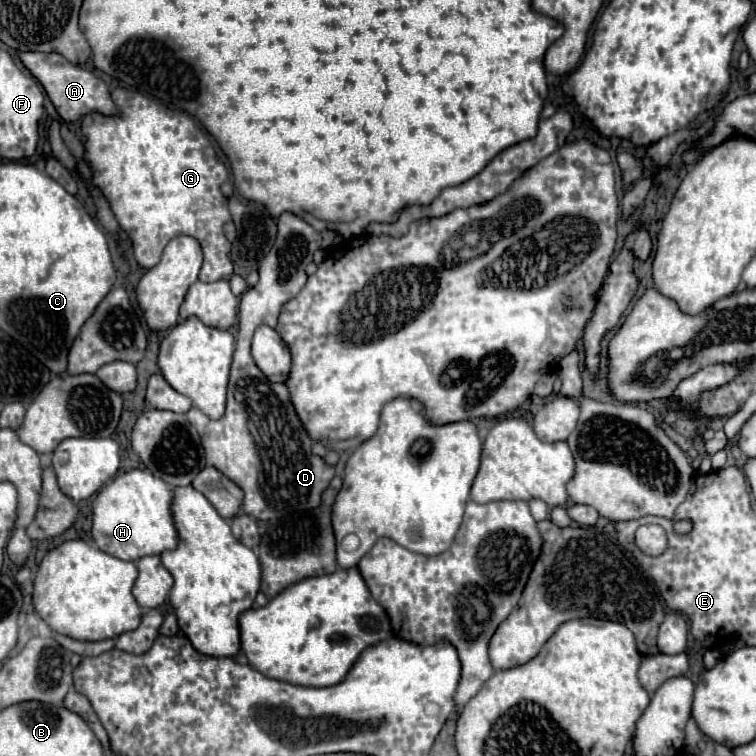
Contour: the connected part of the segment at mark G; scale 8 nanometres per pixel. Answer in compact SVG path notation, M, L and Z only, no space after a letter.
M116 88L112 92L112 98L120 108L118 116L102 116L98 112L84 116L82 134L86 142L82 158L92 170L92 184L104 194L120 228L132 240L134 258L138 266L154 268L160 262L164 246L174 236L192 236L198 240L204 254L200 280L216 282L222 278L224 280L230 278L232 276L232 262L228 258L230 242L224 236L224 224L230 220L230 212L228 202L220 192L220 186L228 180L230 174L226 166L216 158L212 144L188 114L169 110L145 94Z

